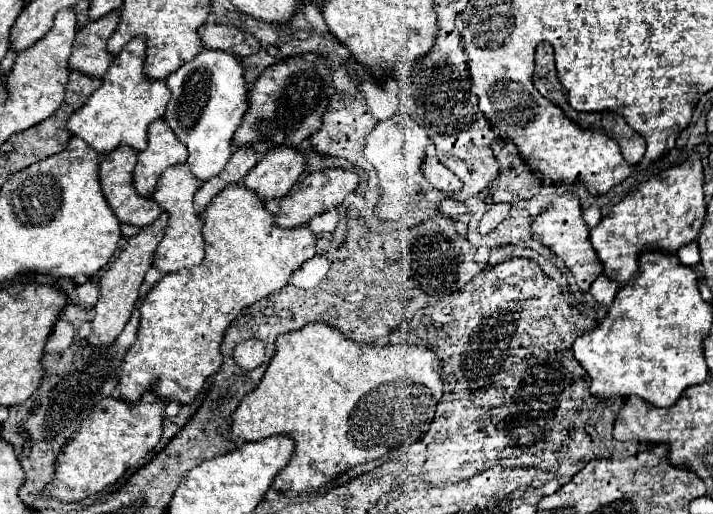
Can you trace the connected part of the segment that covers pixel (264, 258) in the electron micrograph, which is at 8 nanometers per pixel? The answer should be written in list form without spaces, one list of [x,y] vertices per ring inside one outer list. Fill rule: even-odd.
[[[231,184],[221,190],[203,212],[203,240],[205,240],[205,258],[197,268],[181,270],[177,274],[165,274],[147,294],[141,304],[141,322],[137,330],[135,344],[127,350],[121,374],[117,376],[117,386],[121,400],[135,404],[145,392],[153,392],[163,402],[189,404],[195,400],[203,388],[207,376],[219,370],[221,366],[221,340],[229,324],[237,318],[241,310],[249,304],[269,298],[275,290],[283,290],[293,272],[301,264],[315,256],[317,238],[309,226],[297,226],[291,230],[277,228],[273,216],[265,210],[265,204],[247,188]]]

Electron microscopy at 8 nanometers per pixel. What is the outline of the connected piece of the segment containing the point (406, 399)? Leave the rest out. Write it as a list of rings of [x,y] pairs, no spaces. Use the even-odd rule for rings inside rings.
[[[307,324],[297,332],[277,338],[277,352],[267,366],[265,376],[253,392],[245,394],[233,412],[229,438],[233,442],[253,442],[277,434],[293,438],[293,456],[289,464],[275,476],[271,488],[283,494],[305,494],[335,480],[339,474],[357,464],[377,460],[403,444],[421,440],[429,430],[435,404],[443,394],[439,370],[439,360],[423,346],[399,344],[375,348],[367,344],[355,344],[327,324]],[[375,446],[379,448],[377,456],[373,456]]]

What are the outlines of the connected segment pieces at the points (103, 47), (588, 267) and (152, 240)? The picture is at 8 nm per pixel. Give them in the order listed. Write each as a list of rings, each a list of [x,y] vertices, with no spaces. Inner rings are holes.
[[[109,12],[105,18],[85,24],[75,36],[69,70],[79,70],[87,76],[101,78],[113,60],[107,52],[107,38],[115,32],[117,22],[119,12]]]
[[[561,196],[557,198],[541,216],[537,216],[531,222],[531,232],[537,234],[537,238],[557,256],[565,262],[565,266],[569,268],[569,272],[573,274],[579,292],[585,294],[589,292],[593,280],[603,272],[601,262],[597,260],[597,254],[589,242],[589,228],[581,218],[581,206],[579,200],[575,196]]]
[[[163,212],[151,226],[145,226],[137,236],[129,238],[125,250],[119,254],[119,258],[113,262],[113,266],[99,278],[99,300],[93,306],[91,334],[87,338],[87,342],[91,346],[109,346],[123,332],[127,320],[131,318],[135,302],[139,298],[139,286],[143,284],[143,276],[151,266],[153,252],[163,238],[165,226],[167,226],[167,214]]]

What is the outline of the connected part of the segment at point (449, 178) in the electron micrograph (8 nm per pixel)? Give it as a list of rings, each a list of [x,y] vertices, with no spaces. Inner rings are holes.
[[[425,160],[423,166],[425,166],[423,174],[425,174],[427,182],[433,188],[441,190],[445,196],[451,198],[453,194],[457,194],[463,188],[463,182],[451,170],[447,170],[439,160]]]

